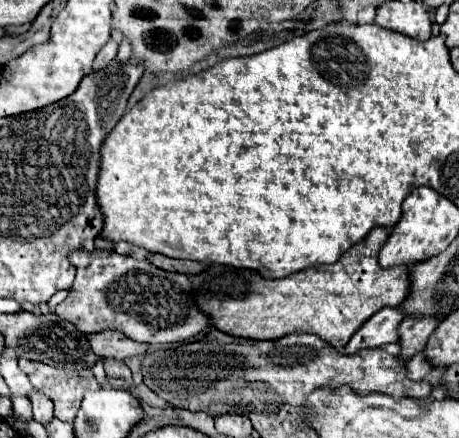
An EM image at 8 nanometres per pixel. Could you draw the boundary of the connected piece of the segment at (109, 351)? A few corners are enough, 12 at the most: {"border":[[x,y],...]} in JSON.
{"border":[[123,332],[91,334],[89,344],[101,358],[143,356],[149,344],[139,344]]}

